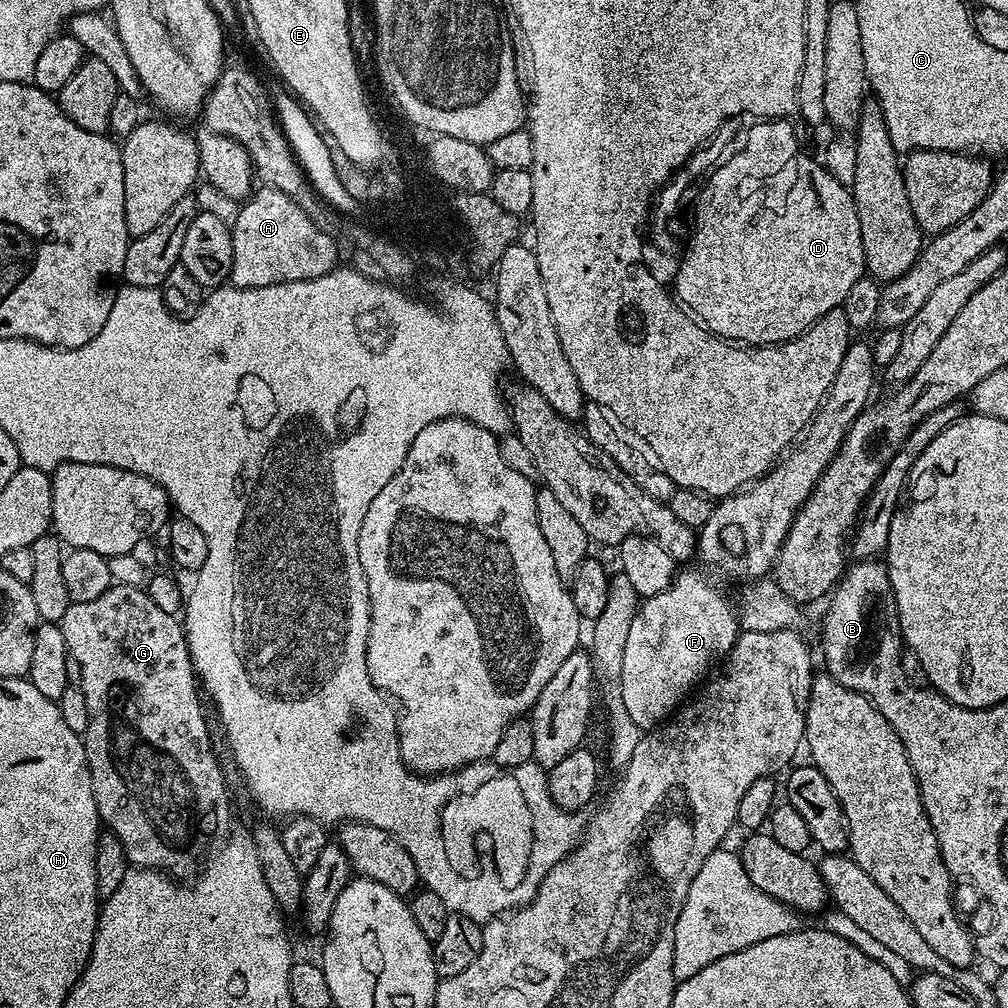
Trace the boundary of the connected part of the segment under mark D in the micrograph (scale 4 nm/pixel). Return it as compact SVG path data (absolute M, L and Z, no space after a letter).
M791 119L785 124L767 124L756 128L756 131L752 132L745 152L728 164L730 168L723 168L726 174L730 170L734 172L734 184L728 182L730 180L728 176L724 178L718 174L715 180L712 180L712 184L708 186L708 190L712 192L706 192L702 200L706 208L702 209L700 223L697 224L696 240L693 241L688 259L684 262L684 269L678 278L678 294L675 299L715 336L741 346L775 346L796 340L806 329L813 328L827 312L841 307L847 292L850 291L850 286L854 286L854 282L858 282L866 272L862 254L862 230L858 226L858 210L854 206L852 193L844 182L836 181L827 172L819 159L811 160L806 153L800 152L794 128Z

